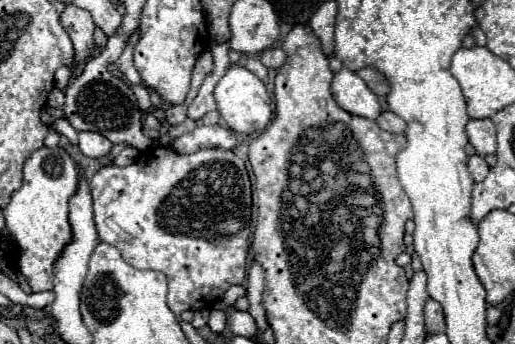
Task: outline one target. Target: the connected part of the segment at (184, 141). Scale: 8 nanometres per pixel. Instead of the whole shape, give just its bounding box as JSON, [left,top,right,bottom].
[171,126,237,154]

